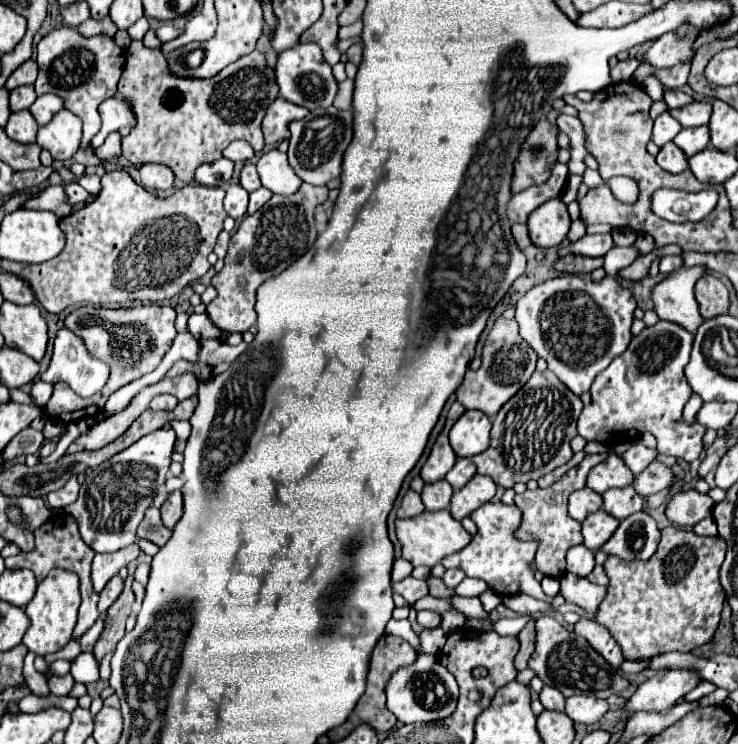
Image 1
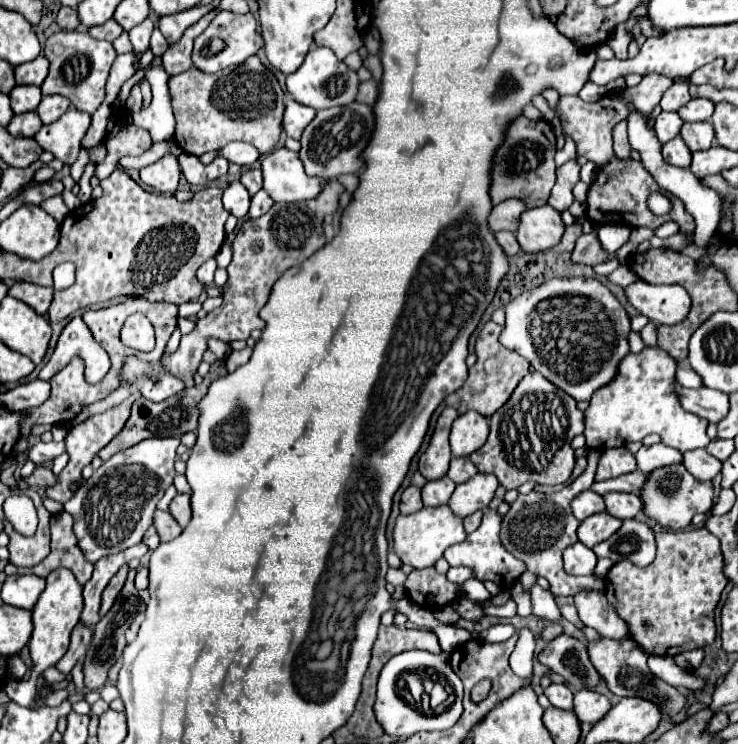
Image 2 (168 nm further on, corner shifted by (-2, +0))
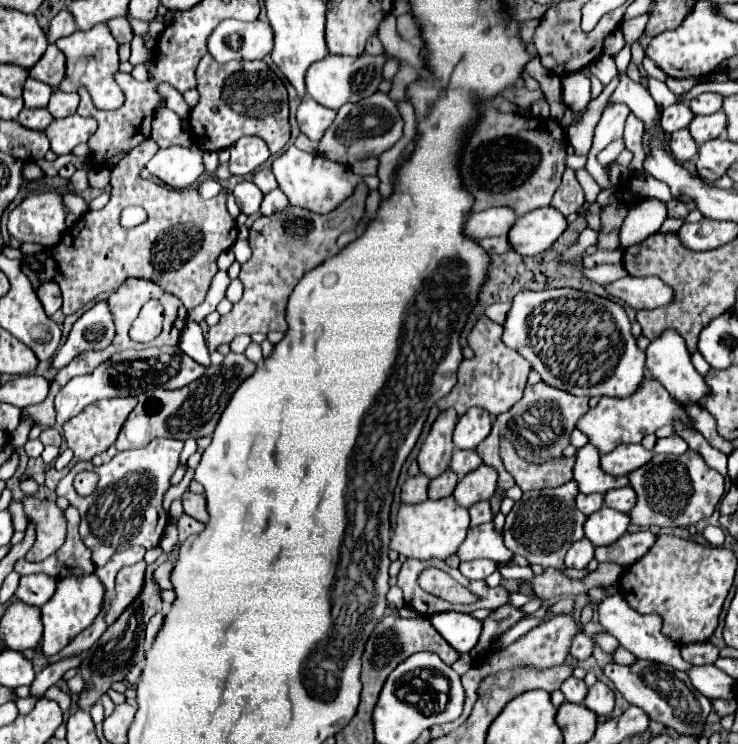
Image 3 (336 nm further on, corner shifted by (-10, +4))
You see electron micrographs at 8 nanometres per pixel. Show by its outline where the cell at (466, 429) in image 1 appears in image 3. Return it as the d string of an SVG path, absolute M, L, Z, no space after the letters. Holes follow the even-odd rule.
M472 407L458 419L458 425L454 429L454 445L458 449L476 449L490 433L490 429L492 429L490 413Z

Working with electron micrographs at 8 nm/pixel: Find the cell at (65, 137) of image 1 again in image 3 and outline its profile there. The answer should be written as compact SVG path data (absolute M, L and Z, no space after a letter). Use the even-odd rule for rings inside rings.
M80 115L54 119L44 131L50 139L50 147L56 155L68 155L76 145L86 143L96 133L96 121Z

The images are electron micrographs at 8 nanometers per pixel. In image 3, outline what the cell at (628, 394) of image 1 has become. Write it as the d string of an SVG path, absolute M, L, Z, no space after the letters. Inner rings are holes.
M648 377L642 383L640 391L626 399L600 397L600 403L584 417L580 417L578 429L588 437L588 443L592 443L600 451L600 455L604 455L622 443L640 443L646 435L656 433L662 425L672 425L674 419L682 419L686 425L690 425L684 407L656 379Z

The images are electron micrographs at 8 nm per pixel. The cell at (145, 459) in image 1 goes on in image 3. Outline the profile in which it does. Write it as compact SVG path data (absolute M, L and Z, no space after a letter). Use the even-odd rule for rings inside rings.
M158 437L152 439L150 445L142 449L130 449L122 451L116 457L112 457L108 463L100 467L90 467L90 461L76 463L68 475L58 483L54 489L56 495L62 495L74 505L80 515L80 535L84 545L92 551L92 561L96 567L102 567L108 563L108 559L128 547L142 545L144 549L154 549L160 545L162 533L168 525L168 513L162 507L164 493L170 489L170 479L180 463L180 451L184 443L178 439L166 439ZM94 469L100 475L98 489L88 495L80 497L76 495L72 481L78 471Z

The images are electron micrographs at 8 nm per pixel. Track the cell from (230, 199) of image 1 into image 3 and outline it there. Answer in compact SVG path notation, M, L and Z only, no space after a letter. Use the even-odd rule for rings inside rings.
M240 181L240 183L236 183L232 193L234 193L236 203L238 203L242 213L246 213L246 215L258 213L264 195L262 195L262 191L252 181Z

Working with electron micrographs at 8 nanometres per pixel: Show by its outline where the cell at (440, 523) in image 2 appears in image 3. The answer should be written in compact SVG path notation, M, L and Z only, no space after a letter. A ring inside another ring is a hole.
M454 497L448 499L438 499L438 501L430 501L426 499L424 503L416 503L416 505L400 505L398 511L398 521L396 521L396 529L394 535L390 539L390 549L398 551L404 557L414 557L414 559L446 559L450 555L454 555L460 547L460 543L466 539L468 533L468 523L470 523L470 515L468 509L460 507Z

